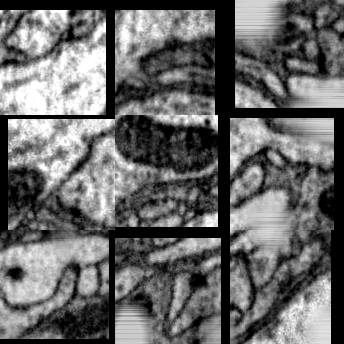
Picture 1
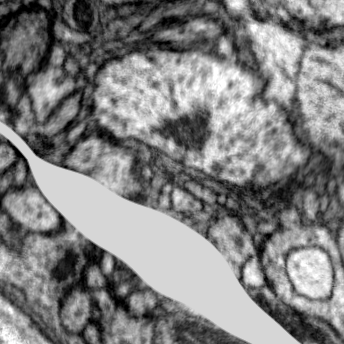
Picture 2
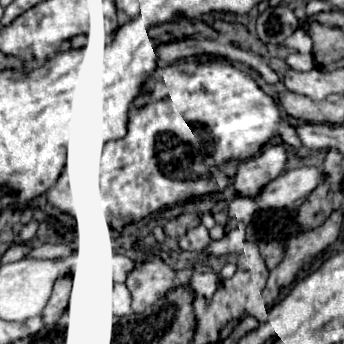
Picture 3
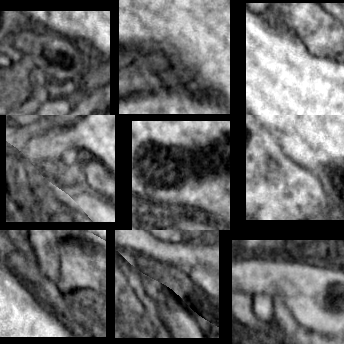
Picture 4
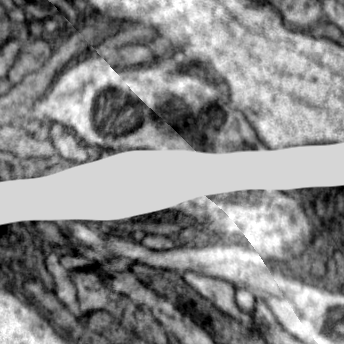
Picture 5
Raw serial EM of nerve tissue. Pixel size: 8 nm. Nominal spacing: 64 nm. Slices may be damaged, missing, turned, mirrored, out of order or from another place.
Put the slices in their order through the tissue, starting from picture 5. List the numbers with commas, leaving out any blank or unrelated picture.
5, 4, 1, 3, 2

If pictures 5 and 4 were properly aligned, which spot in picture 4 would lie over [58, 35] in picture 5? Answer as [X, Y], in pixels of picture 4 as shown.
[78, 95]

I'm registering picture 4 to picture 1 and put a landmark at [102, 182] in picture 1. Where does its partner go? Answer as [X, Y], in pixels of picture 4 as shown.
[277, 178]

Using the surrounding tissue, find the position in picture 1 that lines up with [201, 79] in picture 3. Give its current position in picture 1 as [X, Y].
[189, 102]

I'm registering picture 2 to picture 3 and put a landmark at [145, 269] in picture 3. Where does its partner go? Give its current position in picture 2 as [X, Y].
[232, 236]

